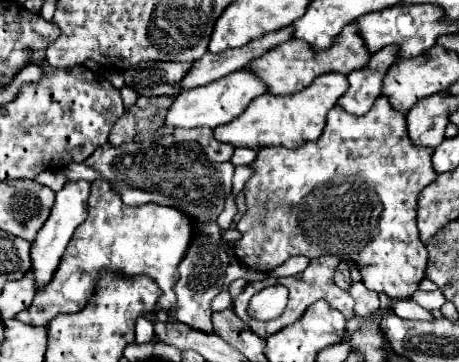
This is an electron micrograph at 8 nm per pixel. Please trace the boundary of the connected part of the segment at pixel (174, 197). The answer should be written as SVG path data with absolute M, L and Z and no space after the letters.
M171 134L155 140L155 142L129 142L129 144L121 144L119 148L111 148L109 144L99 146L87 160L83 162L69 162L67 166L61 168L61 174L67 180L99 180L99 176L103 180L107 180L111 184L111 188L121 196L121 200L127 206L139 206L141 200L147 202L155 202L155 204L165 204L165 206L173 206L179 212L183 212L185 216L191 218L193 224L193 240L187 248L185 258L179 264L179 280L175 284L175 292L177 292L177 304L173 306L171 314L175 316L175 320L195 328L195 330L203 330L203 332L213 332L211 326L211 300L221 292L223 288L223 280L225 280L225 270L229 266L227 254L221 246L221 228L217 224L217 216L223 212L225 206L225 198L231 194L231 180L233 180L233 164L231 162L211 162L207 160L207 156L203 156L203 150L195 144L195 142L175 142Z

